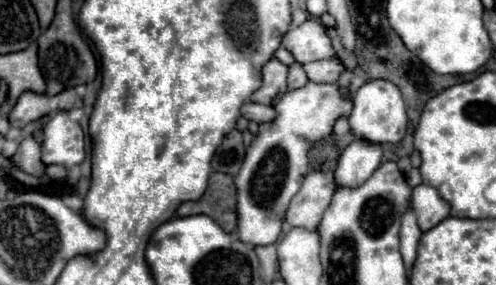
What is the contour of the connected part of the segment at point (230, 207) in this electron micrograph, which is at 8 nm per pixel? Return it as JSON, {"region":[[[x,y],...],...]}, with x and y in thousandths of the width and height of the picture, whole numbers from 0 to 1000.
{"region":[[[431,604],[419,632],[419,660],[407,688],[407,702],[395,709],[371,709],[359,744],[359,758],[391,758],[391,751],[415,751],[427,772],[435,772],[456,814],[472,814],[476,800],[476,660],[472,625],[460,611]]]}

